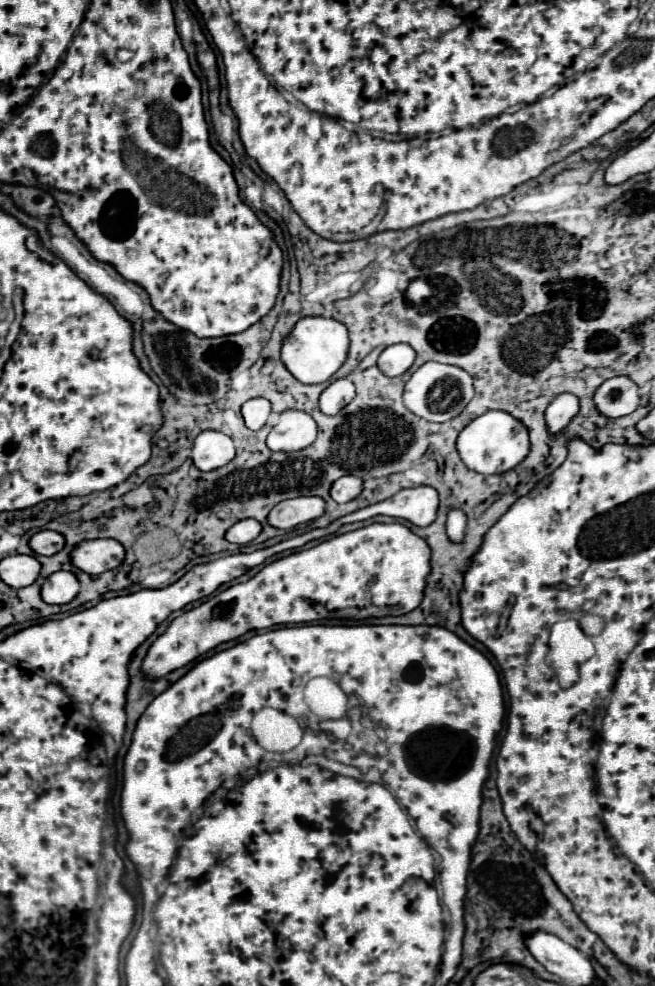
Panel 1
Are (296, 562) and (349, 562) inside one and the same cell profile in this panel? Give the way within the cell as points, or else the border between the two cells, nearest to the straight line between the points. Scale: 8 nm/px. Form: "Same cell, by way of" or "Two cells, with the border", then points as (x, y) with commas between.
Same cell, by way of (323, 568)

